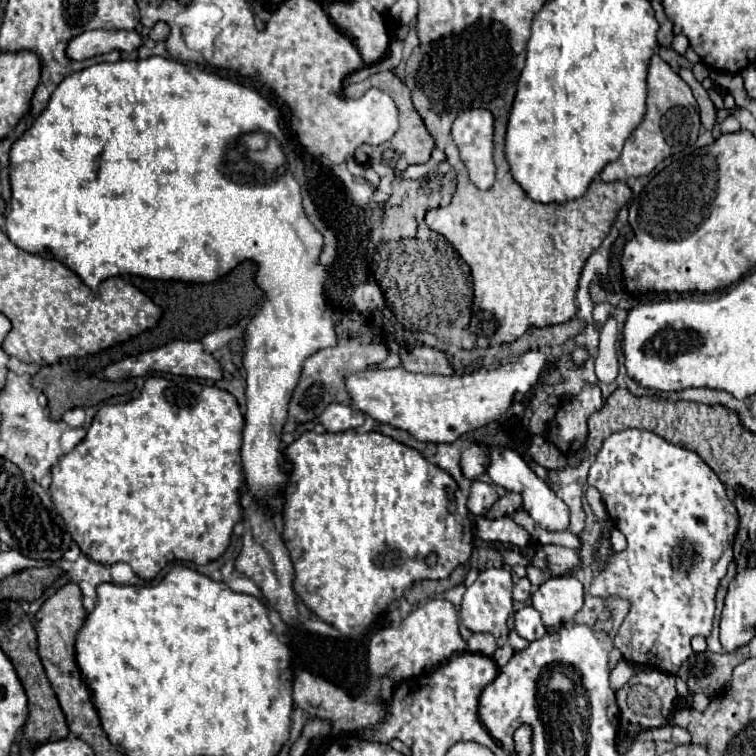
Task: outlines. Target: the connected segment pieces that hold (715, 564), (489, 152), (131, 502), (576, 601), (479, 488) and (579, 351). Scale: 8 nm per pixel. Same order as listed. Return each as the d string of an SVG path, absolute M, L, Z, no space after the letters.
M621 430L607 438L591 464L589 486L601 492L607 514L625 534L627 548L611 554L603 574L591 584L593 596L619 596L631 602L631 610L613 638L615 648L633 664L651 664L669 674L691 656L691 638L709 636L715 614L715 592L733 560L733 540L739 524L735 506L715 472L691 450L665 442L647 430Z
M489 110L463 112L451 130L453 142L459 148L461 160L471 182L485 190L495 182L493 164L493 116Z
M151 376L145 380L145 386L141 390L141 396L133 402L127 404L113 404L113 406L103 406L93 422L91 428L87 430L87 436L83 442L79 442L69 454L65 454L59 464L53 466L53 482L49 486L51 500L57 508L57 512L67 520L67 530L71 532L73 540L81 548L85 556L91 560L111 566L115 562L127 562L133 572L143 578L143 580L153 580L163 564L169 560L183 560L183 562L195 562L195 564L207 564L211 560L217 560L225 548L229 546L233 526L241 520L241 504L239 504L239 486L243 484L243 468L241 468L241 430L243 430L243 414L239 412L237 400L215 386L205 386L199 384L193 378L185 376Z
M551 578L533 594L533 608L541 612L547 628L557 628L573 622L573 616L583 606L583 584L577 578Z
M473 480L471 482L471 492L469 492L469 500L467 500L467 508L471 514L475 516L485 516L487 510L499 500L495 488L491 484Z
M577 346L569 356L571 356L573 368L581 368L589 360L589 350L587 350L587 346Z

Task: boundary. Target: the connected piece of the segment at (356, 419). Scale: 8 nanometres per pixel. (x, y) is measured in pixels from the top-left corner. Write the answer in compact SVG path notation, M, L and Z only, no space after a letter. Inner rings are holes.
M329 404L325 412L321 414L321 424L329 432L343 432L343 430L355 430L363 424L365 416L357 408L351 408L347 404Z

